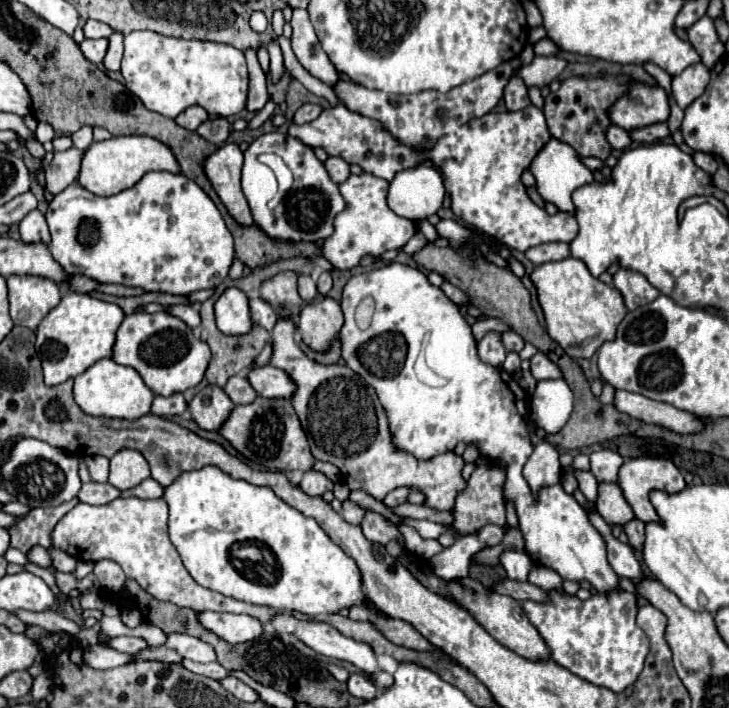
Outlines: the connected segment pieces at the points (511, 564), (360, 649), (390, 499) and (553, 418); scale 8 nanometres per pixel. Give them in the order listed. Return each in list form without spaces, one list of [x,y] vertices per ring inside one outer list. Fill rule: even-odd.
[[[513,548],[503,550],[501,556],[499,556],[499,562],[505,568],[507,578],[515,578],[515,580],[521,580],[521,582],[527,580],[527,574],[529,574],[529,570],[533,566],[533,562],[531,562],[527,552],[513,550]]]
[[[273,618],[271,624],[275,626],[277,632],[293,632],[297,634],[299,640],[303,640],[309,648],[313,648],[315,652],[327,656],[327,658],[335,658],[335,660],[341,660],[341,662],[349,662],[353,664],[355,668],[363,670],[371,682],[377,686],[377,688],[383,688],[383,690],[389,690],[393,686],[393,676],[389,672],[385,672],[379,662],[377,662],[377,654],[373,652],[373,648],[365,642],[357,642],[353,638],[347,638],[343,636],[337,628],[333,628],[331,624],[327,622],[295,622],[295,618]]]
[[[395,488],[395,490],[391,490],[385,498],[383,498],[383,504],[385,506],[399,506],[399,504],[403,504],[403,502],[407,502],[407,494],[409,494],[409,490],[407,488]]]
[[[543,380],[529,400],[531,420],[547,434],[557,434],[573,410],[573,394],[565,380]]]

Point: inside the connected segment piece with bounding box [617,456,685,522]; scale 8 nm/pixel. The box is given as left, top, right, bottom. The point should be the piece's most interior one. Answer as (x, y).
(637, 476)

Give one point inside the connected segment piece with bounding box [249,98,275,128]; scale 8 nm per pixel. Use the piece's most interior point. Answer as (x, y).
(265, 113)

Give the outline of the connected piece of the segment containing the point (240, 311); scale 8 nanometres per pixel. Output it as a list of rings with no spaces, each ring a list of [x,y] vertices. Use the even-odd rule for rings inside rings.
[[[227,288],[215,300],[215,320],[217,328],[225,334],[245,334],[251,330],[253,322],[249,316],[247,296],[239,288]]]

